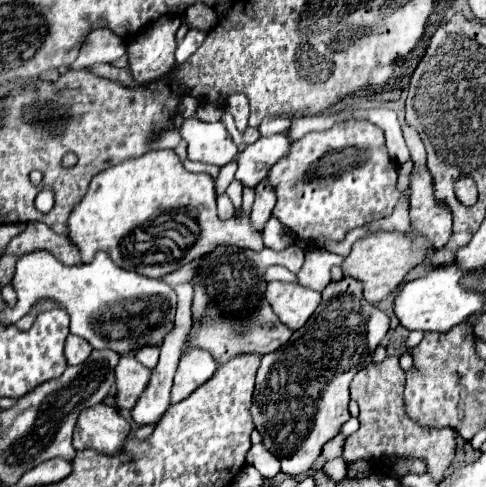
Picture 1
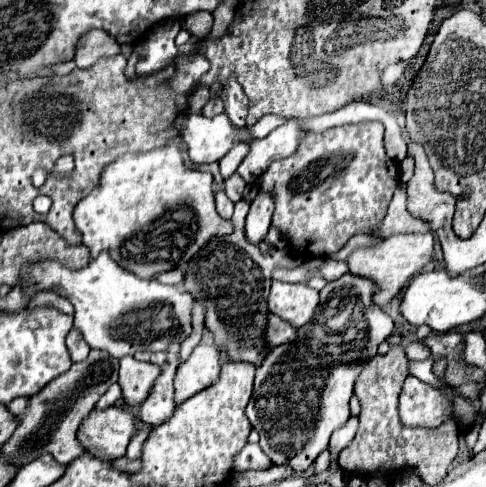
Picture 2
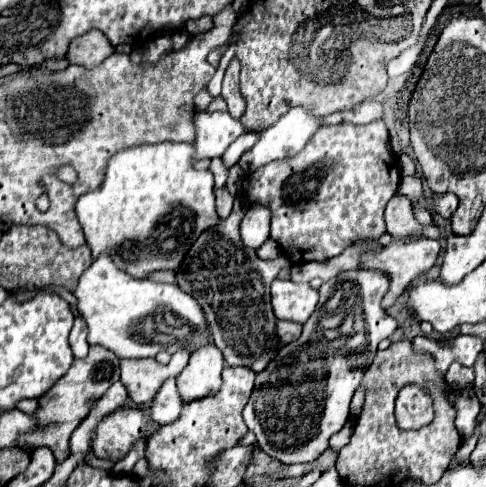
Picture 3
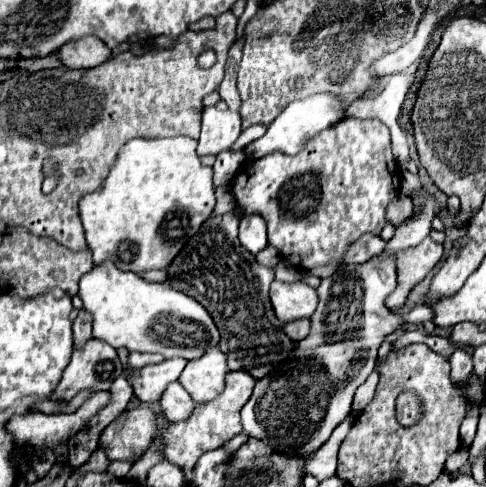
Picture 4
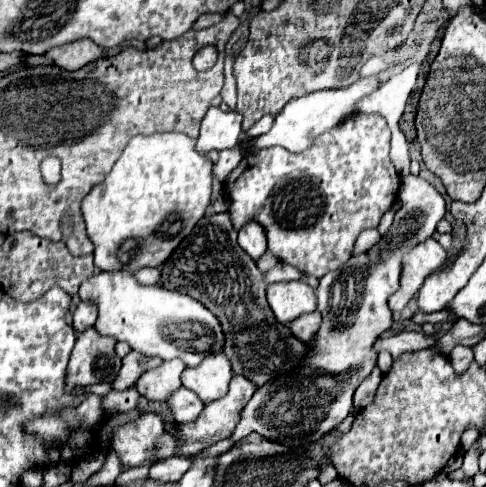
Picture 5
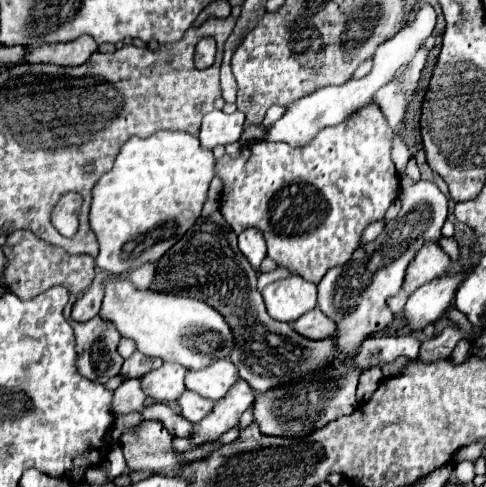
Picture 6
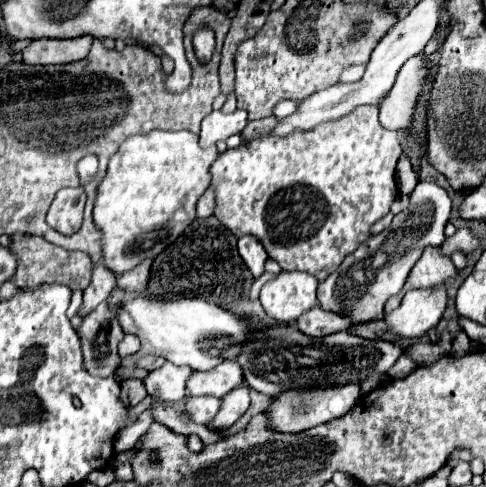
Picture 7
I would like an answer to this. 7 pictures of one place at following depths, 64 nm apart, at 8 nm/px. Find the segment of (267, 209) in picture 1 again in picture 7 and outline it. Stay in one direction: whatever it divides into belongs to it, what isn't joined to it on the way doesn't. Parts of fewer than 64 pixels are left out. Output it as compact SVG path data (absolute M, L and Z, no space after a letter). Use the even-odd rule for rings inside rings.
M242 236L238 238L238 252L246 266L250 268L250 272L254 274L254 278L258 278L264 272L264 262L268 258L264 246L254 236Z

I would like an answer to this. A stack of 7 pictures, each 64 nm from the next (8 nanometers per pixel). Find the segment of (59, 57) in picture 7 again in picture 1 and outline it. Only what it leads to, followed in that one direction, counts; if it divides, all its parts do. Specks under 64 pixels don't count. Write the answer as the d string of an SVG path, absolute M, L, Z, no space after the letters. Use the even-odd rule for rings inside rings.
M98 28L90 32L82 44L80 56L72 68L88 68L98 62L114 62L126 54L126 42L108 28Z

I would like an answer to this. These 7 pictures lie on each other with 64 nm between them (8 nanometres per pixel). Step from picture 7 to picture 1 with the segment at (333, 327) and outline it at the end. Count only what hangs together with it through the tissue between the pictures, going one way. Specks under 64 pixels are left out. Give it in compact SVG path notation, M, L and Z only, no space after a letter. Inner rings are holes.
M260 300L260 304L256 304L256 312L252 312L250 318L240 320L240 322L234 322L234 318L228 316L222 308L216 308L216 304L208 302L208 306L204 308L204 314L200 318L200 326L194 328L194 324L196 322L192 320L192 328L184 342L184 352L190 352L194 348L208 350L218 364L224 364L242 354L262 354L262 356L270 354L276 348L284 346L292 336L290 328L286 328L278 320L278 316L272 312L272 308L266 300Z

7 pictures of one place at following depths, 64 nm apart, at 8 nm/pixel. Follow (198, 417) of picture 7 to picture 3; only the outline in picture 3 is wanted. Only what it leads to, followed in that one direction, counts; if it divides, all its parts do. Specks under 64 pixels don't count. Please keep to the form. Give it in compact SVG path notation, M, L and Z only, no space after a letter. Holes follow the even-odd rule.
M174 378L166 380L160 386L160 392L150 402L150 420L158 422L158 424L170 424L172 420L176 420L180 416L182 408L184 408L184 402L178 396Z

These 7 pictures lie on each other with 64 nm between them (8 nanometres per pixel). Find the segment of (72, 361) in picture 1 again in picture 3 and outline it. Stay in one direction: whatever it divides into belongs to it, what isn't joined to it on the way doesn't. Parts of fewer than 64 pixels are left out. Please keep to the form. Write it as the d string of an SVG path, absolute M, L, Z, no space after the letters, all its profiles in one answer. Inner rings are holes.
M76 320L70 332L70 348L74 352L74 358L84 358L88 354L88 342L86 342L86 324L84 320Z

